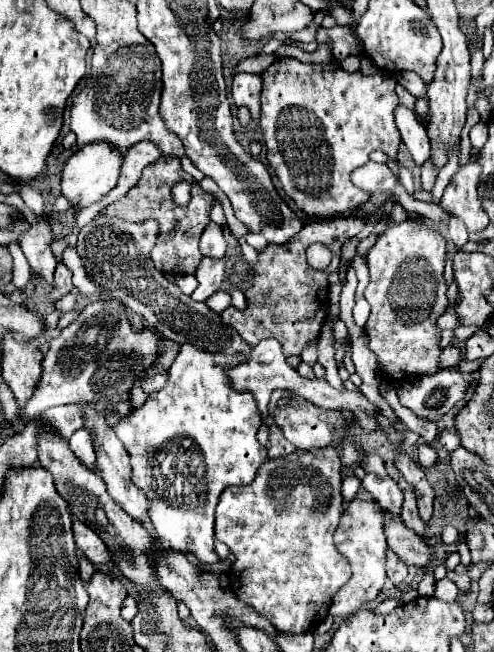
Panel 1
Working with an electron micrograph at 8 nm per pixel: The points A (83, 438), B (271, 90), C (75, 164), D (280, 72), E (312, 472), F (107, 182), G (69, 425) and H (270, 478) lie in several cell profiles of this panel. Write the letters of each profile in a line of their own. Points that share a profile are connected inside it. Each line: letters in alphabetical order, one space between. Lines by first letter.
A
B D
C F
E H
G

